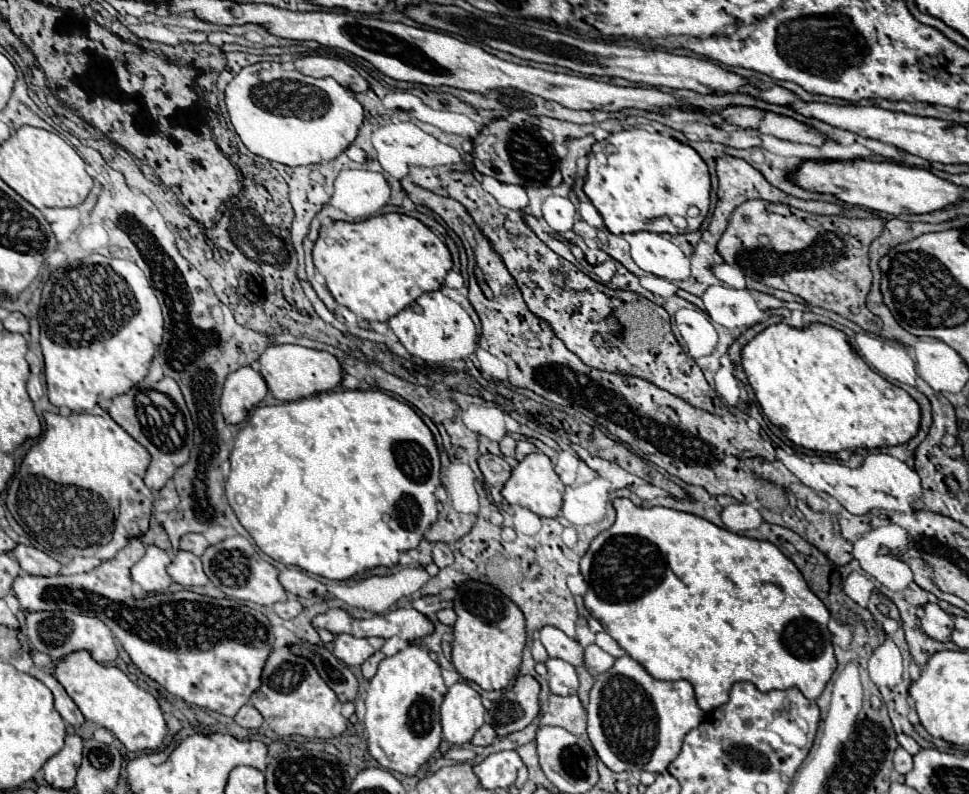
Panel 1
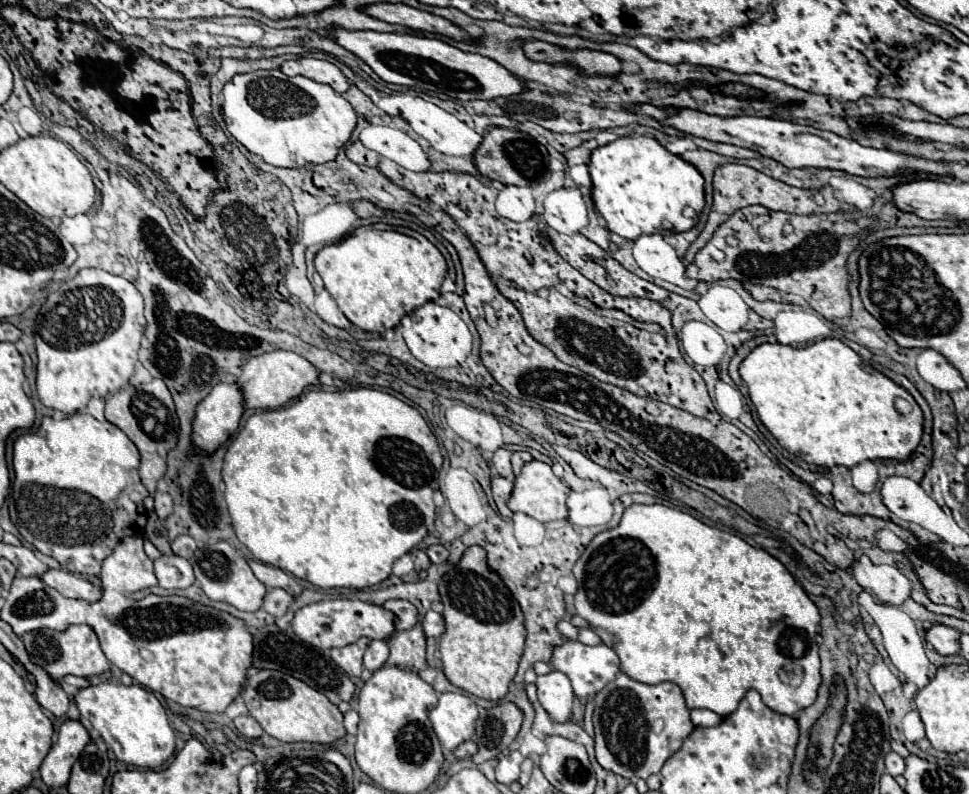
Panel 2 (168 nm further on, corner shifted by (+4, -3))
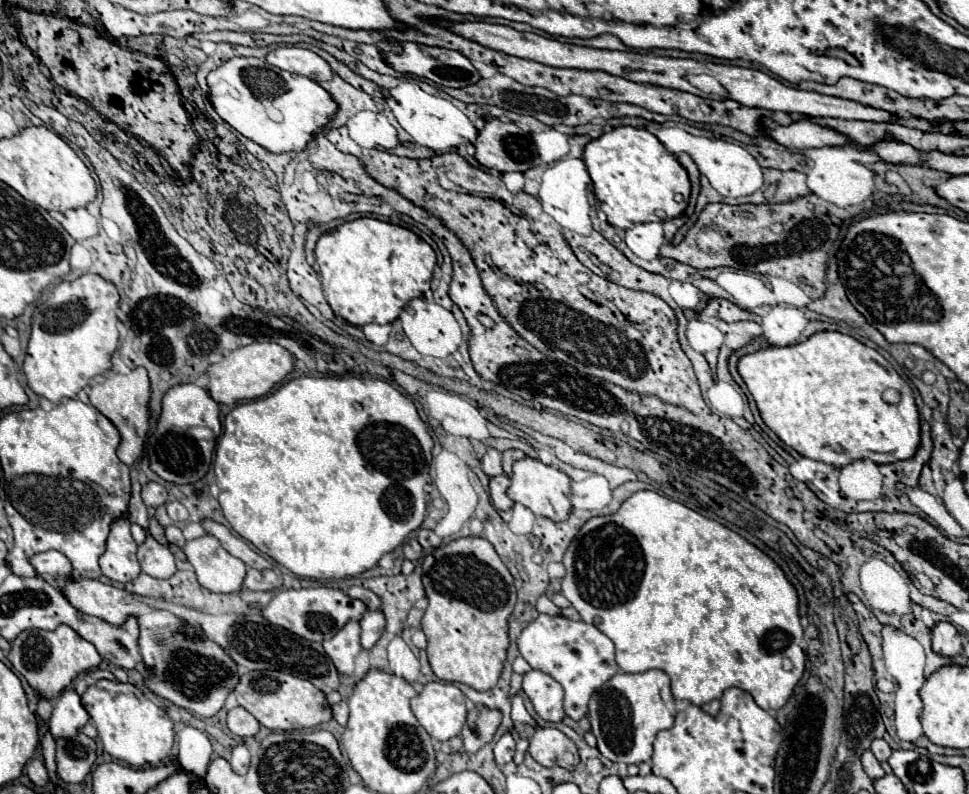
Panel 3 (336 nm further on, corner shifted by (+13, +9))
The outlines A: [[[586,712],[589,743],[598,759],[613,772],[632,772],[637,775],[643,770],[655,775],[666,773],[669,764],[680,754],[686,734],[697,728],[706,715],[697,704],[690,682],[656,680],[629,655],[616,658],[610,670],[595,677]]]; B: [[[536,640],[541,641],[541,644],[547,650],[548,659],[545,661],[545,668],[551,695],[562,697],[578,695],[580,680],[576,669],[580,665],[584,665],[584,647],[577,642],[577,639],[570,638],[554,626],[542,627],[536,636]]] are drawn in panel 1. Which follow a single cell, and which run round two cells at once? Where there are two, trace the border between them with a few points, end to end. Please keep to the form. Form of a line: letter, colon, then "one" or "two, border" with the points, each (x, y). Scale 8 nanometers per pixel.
A: one
B: two, border (548, 659), (553, 657), (564, 659), (576, 668)

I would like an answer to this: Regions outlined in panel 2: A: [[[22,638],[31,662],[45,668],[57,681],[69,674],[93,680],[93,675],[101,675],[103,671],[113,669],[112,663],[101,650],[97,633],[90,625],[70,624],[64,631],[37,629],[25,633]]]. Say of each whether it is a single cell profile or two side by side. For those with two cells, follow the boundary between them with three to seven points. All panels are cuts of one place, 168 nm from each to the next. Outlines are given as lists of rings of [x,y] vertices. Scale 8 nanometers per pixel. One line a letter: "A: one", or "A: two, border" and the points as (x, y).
A: one

